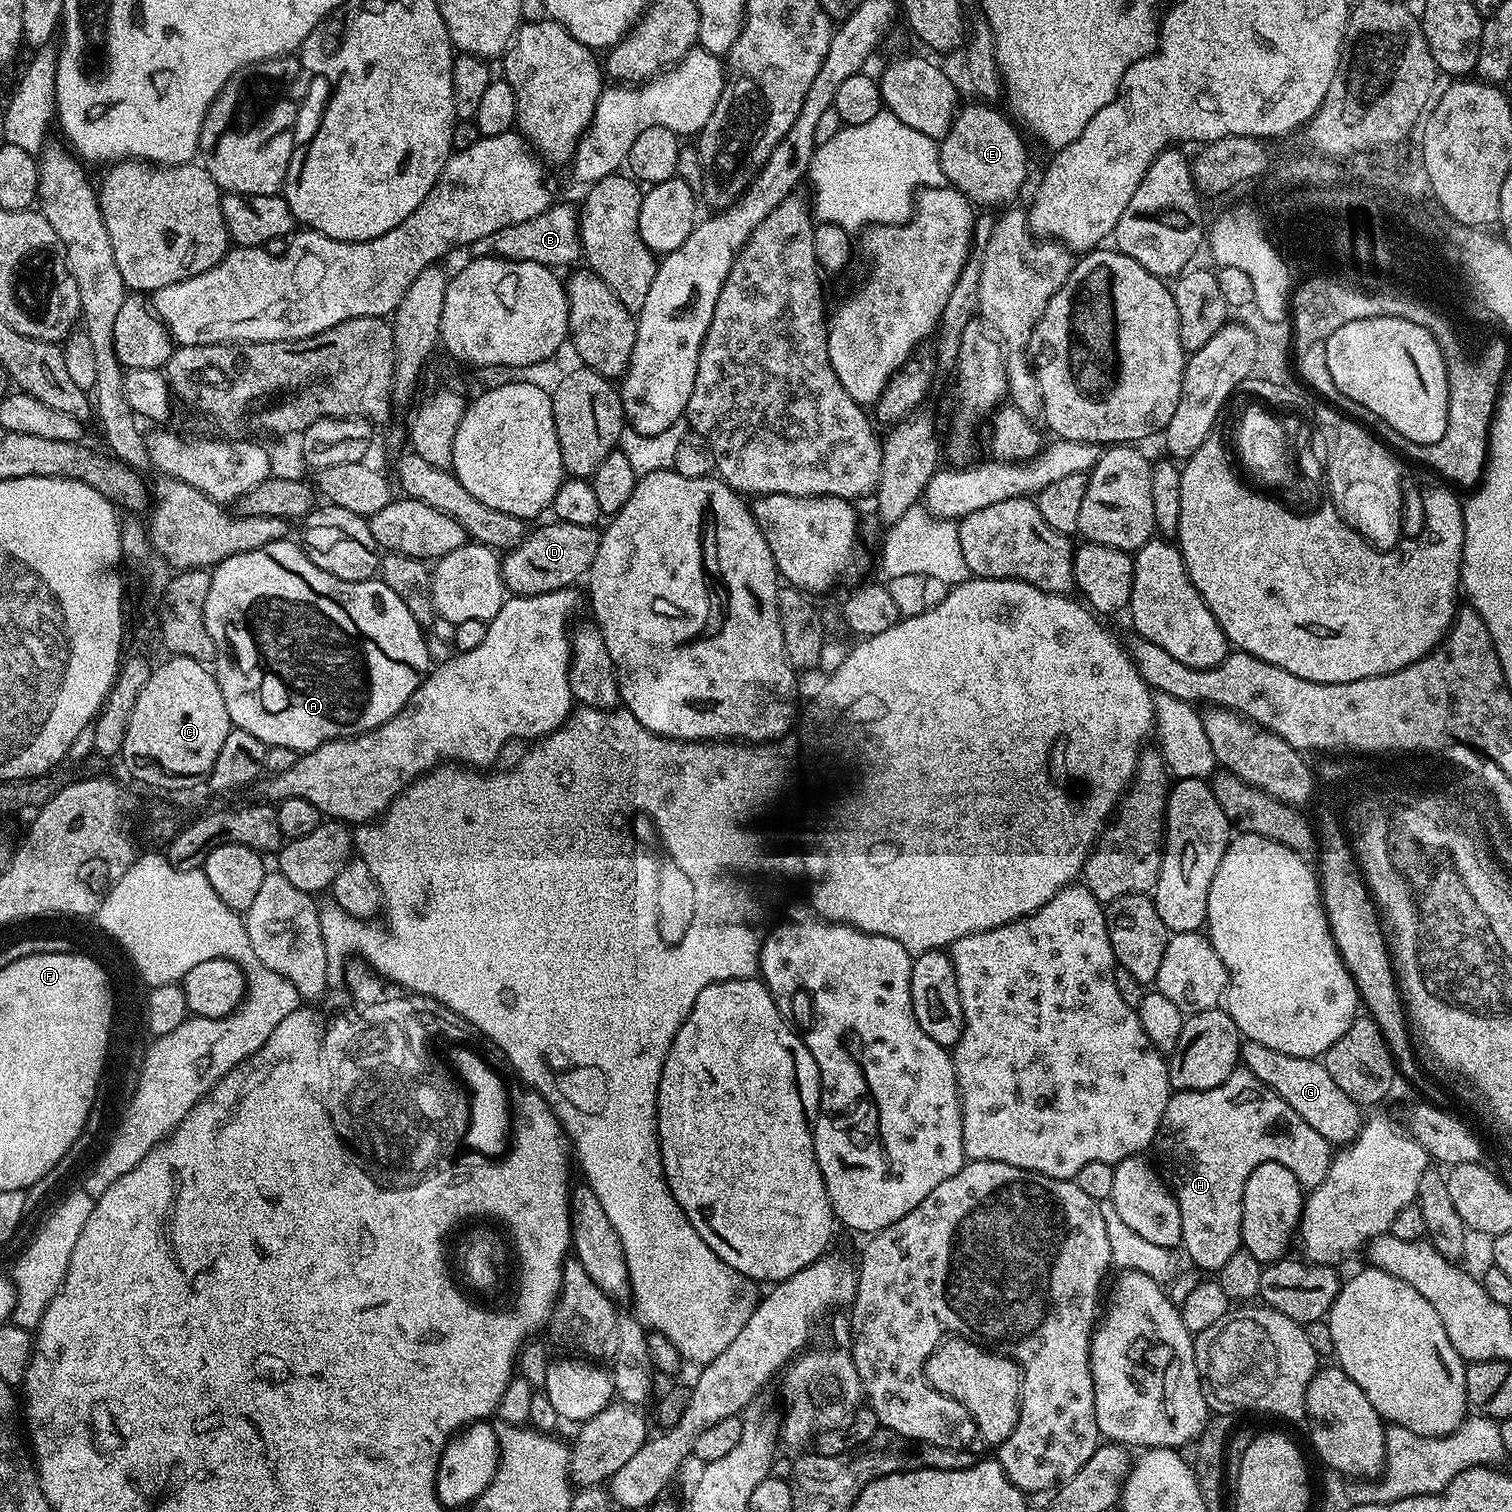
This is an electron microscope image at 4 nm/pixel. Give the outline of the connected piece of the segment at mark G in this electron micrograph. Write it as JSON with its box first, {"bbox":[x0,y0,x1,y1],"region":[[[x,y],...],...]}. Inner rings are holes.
{"bbox":[1240,1041,1362,1146],"region":[[[1247,1041],[1241,1047],[1240,1059],[1243,1067],[1258,1078],[1267,1088],[1274,1090],[1302,1118],[1302,1122],[1314,1126],[1322,1138],[1333,1146],[1343,1146],[1359,1134],[1362,1127],[1361,1105],[1355,1104],[1330,1078],[1330,1070],[1319,1059],[1311,1056],[1287,1056],[1278,1050],[1263,1048],[1258,1042]]]}

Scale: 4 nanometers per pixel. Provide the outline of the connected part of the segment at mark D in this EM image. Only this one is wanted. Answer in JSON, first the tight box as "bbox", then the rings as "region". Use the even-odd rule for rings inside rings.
{"bbox":[500,522,601,596],"region":[[[551,522],[527,533],[524,539],[503,553],[500,561],[500,573],[504,579],[505,589],[517,596],[537,596],[553,592],[559,588],[570,588],[587,577],[594,562],[594,554],[598,554],[601,529],[596,526],[574,526],[570,522]]]}

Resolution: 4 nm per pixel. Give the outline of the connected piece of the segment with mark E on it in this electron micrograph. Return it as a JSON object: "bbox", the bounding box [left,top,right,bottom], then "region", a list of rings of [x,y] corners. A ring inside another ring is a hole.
{"bbox":[939,102,1028,210],"region":[[[984,102],[972,103],[976,104],[968,104],[965,108],[963,105],[957,111],[948,133],[945,134],[943,140],[939,141],[942,174],[946,174],[948,184],[957,188],[973,205],[981,204],[984,207],[981,209],[984,210],[992,210],[988,208],[996,207],[999,209],[1001,206],[1011,205],[1008,203],[1019,194],[1020,187],[1023,186],[1024,179],[1028,176],[1028,154],[1024,150],[1023,140],[1016,133],[1017,125],[1007,115],[1004,117],[996,106],[989,106]]]}

